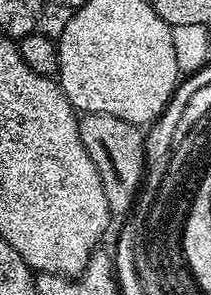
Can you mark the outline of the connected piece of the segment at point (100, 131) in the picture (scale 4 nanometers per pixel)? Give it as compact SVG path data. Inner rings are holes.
M94 111L82 114L79 119L79 137L99 169L103 181L103 193L107 193L107 205L114 216L132 212L138 192L146 178L146 136L136 123L128 123L119 117L111 117Z

